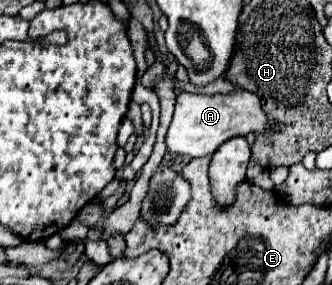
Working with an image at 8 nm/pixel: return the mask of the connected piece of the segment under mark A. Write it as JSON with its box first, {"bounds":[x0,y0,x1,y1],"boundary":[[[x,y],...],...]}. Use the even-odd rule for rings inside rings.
{"bounds":[166,92,272,156],"boundary":[[[234,92],[234,94],[178,94],[176,96],[176,110],[172,124],[168,128],[166,146],[174,154],[188,154],[196,156],[212,156],[220,144],[234,136],[248,136],[248,134],[266,134],[272,130],[270,118],[264,114],[260,106],[260,98],[252,92]]]}

